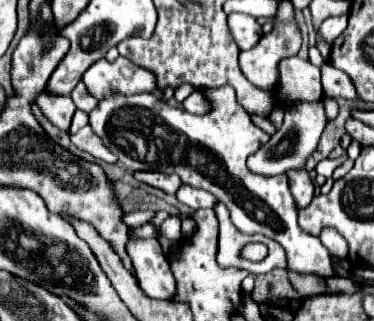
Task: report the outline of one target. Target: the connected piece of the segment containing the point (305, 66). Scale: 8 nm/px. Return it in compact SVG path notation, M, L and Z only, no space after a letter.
M298 55L280 61L280 81L274 87L274 105L288 109L298 103L316 103L320 99L324 99L324 91L318 67Z

